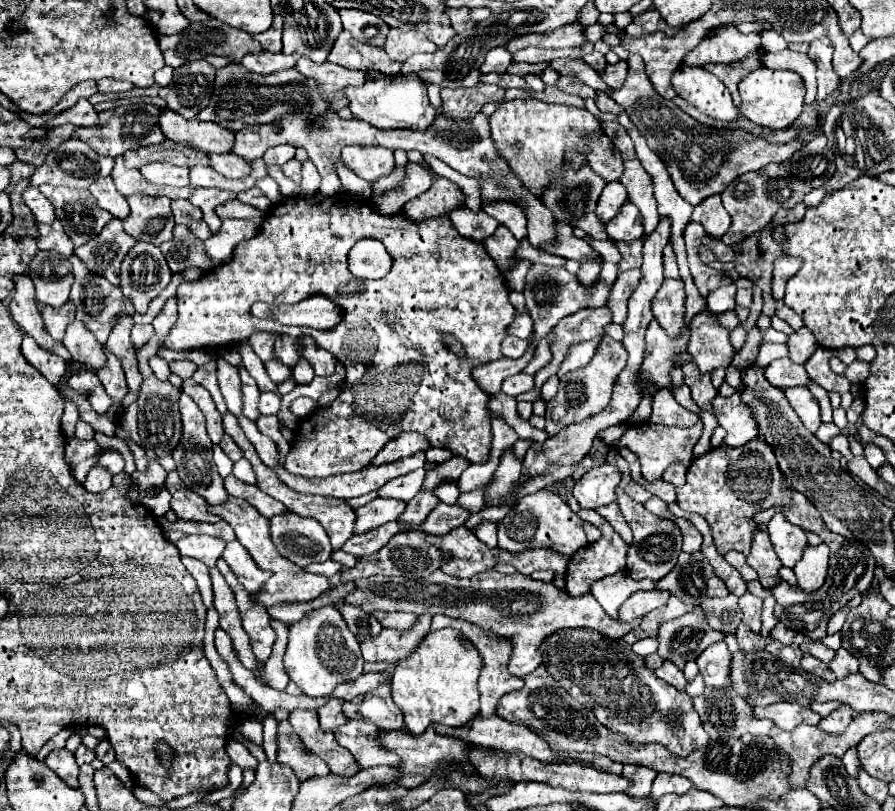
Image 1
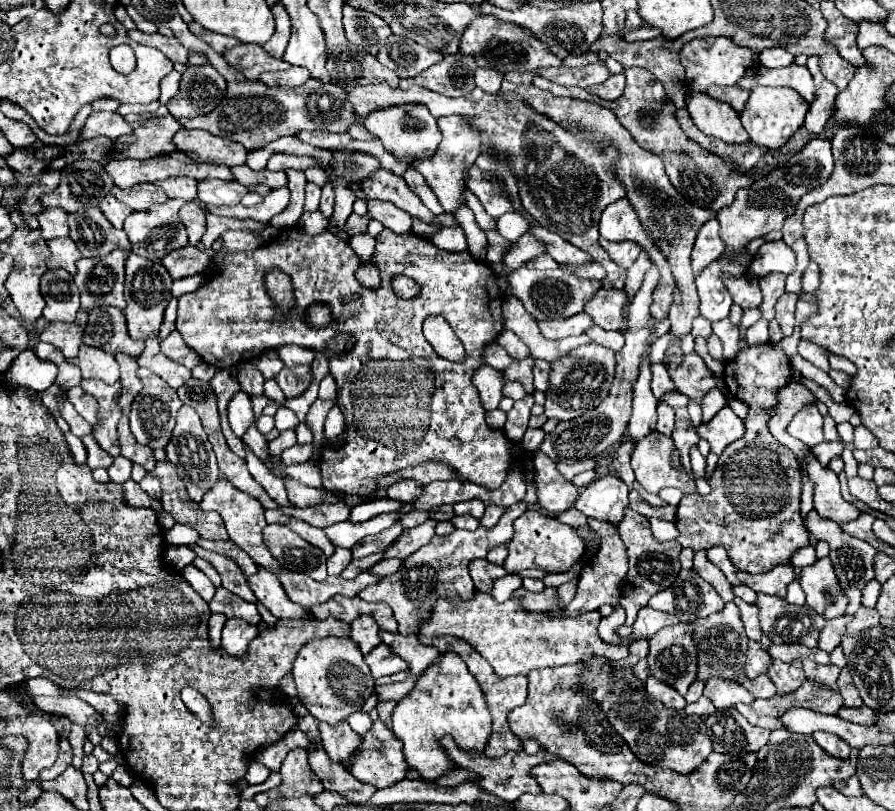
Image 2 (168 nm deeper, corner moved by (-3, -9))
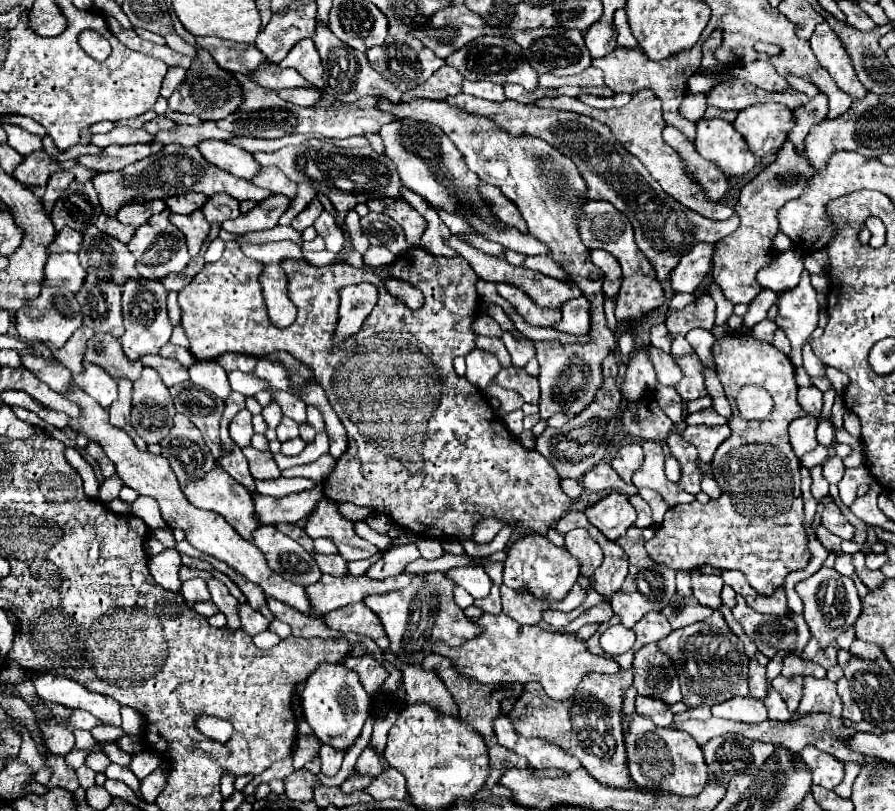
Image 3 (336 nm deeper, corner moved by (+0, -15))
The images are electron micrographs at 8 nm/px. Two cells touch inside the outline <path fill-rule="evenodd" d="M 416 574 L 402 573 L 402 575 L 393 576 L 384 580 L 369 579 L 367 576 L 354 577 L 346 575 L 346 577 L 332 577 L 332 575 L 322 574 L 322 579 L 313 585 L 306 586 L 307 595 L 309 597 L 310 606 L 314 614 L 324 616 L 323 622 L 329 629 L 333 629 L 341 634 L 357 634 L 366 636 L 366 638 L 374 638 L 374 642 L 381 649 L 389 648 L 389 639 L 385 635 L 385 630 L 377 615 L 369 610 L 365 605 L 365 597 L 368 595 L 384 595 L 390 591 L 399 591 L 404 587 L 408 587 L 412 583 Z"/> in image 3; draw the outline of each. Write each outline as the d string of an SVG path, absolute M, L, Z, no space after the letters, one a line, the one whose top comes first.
M402 573L384 580L369 579L367 576L332 577L322 574L322 579L306 586L310 606L314 614L325 616L339 607L364 602L368 595L384 595L390 591L399 591L412 583L416 574Z
M365 602L352 603L346 607L339 607L325 614L323 622L329 629L341 634L357 634L374 638L374 642L381 649L389 648L389 639L377 615L366 607Z

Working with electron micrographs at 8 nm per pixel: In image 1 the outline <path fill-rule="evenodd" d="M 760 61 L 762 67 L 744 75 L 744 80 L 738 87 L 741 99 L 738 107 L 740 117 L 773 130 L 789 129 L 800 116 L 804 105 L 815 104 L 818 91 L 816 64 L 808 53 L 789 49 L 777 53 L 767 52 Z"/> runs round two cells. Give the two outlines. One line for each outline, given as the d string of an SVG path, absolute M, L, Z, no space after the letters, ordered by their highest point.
M789 49L777 53L767 52L760 61L762 67L770 70L796 72L806 89L804 105L815 104L818 91L816 64L809 58L808 53L794 52Z
M759 67L744 75L738 87L741 104L738 107L740 117L750 120L755 125L777 130L790 128L804 108L805 86L796 72L774 71Z

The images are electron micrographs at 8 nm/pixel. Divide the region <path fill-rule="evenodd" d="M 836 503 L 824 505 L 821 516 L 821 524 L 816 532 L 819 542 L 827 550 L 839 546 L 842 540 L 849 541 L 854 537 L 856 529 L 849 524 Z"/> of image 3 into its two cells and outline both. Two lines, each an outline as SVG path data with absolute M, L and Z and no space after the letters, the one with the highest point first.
M836 503L824 505L820 526L826 527L833 535L838 535L840 539L849 541L854 537L856 529L849 524Z
M819 526L816 532L816 537L819 542L824 545L827 550L831 550L832 547L839 546L842 539L838 535L833 535L831 531L828 531L826 527Z

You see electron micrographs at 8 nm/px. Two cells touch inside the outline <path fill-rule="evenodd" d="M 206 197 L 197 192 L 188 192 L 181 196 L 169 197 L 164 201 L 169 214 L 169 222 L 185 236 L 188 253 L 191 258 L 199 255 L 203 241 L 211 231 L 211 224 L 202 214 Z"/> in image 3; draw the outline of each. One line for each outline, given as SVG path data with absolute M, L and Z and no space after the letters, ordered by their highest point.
M188 192L181 196L169 197L164 201L170 213L190 215L194 211L202 210L205 206L206 197L204 194L197 192Z
M202 210L194 211L190 215L170 213L169 222L185 236L189 256L197 257L203 241L208 239L212 224L205 219Z

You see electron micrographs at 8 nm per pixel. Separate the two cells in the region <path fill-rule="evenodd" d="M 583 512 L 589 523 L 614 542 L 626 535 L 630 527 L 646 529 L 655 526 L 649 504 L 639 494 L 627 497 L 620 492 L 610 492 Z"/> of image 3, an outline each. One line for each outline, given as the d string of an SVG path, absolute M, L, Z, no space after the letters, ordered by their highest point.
M616 491L610 492L598 503L587 506L583 512L589 523L597 527L606 539L614 542L626 535L626 531L637 520L635 508L629 503L629 498Z
M638 495L629 496L629 503L635 508L637 520L635 520L635 527L639 529L646 529L648 527L655 526L652 519L652 512L649 508L649 504Z

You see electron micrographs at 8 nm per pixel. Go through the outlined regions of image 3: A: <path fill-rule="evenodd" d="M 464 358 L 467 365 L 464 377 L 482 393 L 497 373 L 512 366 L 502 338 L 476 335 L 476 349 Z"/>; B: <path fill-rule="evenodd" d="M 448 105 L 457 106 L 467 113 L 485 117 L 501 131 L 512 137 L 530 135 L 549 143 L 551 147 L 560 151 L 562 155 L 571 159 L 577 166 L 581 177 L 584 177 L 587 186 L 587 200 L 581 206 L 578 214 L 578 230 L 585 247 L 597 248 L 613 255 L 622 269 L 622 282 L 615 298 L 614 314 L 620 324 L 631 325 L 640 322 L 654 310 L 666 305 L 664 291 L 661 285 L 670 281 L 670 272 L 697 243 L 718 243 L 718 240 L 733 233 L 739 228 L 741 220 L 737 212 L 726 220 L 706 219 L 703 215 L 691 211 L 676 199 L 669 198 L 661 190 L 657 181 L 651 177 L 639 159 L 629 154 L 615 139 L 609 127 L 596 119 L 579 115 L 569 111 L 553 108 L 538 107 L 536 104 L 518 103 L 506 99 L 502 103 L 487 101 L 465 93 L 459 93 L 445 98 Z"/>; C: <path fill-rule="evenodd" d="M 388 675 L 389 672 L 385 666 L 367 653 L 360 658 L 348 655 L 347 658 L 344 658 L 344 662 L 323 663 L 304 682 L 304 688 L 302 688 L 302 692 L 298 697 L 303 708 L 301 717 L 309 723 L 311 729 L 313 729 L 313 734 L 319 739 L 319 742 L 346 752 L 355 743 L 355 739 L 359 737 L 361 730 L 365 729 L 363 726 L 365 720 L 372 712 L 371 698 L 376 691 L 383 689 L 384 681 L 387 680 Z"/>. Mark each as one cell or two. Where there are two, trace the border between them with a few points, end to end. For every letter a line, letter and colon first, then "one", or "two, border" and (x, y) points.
A: two, border (476, 348), (489, 352), (502, 368)
B: two, border (588, 200), (608, 201), (628, 219), (636, 247), (648, 260), (656, 279), (661, 284)
C: two, border (344, 662), (358, 677), (360, 684), (371, 696)

